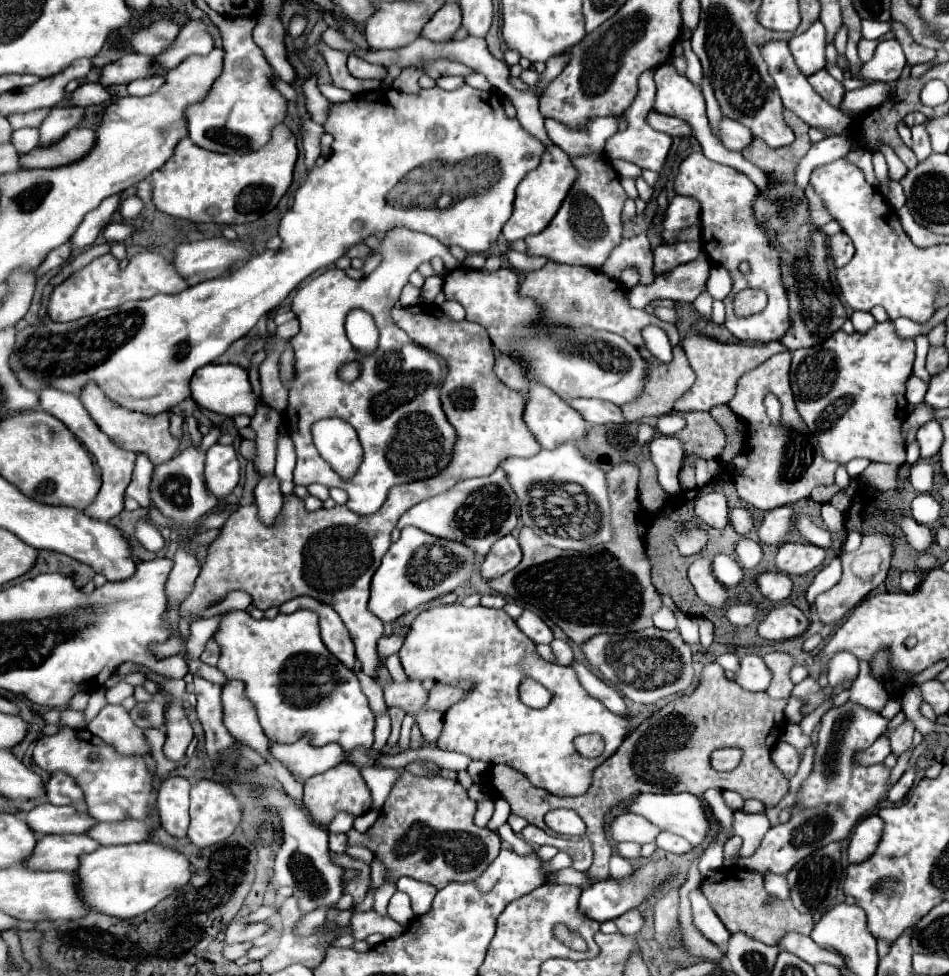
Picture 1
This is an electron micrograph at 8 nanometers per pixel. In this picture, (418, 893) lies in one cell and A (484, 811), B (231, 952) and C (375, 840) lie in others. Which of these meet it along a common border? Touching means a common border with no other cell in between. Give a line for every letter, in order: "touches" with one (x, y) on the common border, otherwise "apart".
A: apart
B: apart
C: touches (418, 880)

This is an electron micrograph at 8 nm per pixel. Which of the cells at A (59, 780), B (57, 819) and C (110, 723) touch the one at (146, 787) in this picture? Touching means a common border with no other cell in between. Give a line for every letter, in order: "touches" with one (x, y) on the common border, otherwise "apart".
A: touches (77, 785)
B: touches (91, 816)
C: touches (113, 746)

